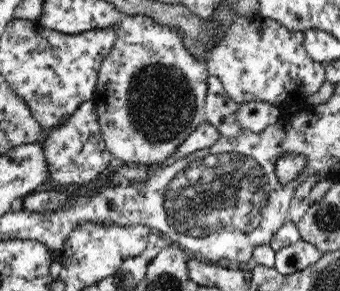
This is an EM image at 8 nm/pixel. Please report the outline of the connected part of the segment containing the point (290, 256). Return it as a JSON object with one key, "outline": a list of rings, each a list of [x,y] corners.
{"outline":[[[300,238],[276,252],[273,268],[279,274],[290,275],[315,264],[323,255],[315,245]]]}

